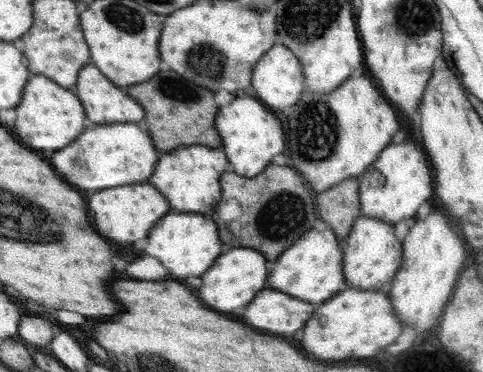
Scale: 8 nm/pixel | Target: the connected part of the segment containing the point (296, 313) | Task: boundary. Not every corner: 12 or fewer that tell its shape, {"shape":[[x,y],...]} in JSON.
{"shape":[[260,290],[242,320],[292,336],[317,305]]}

